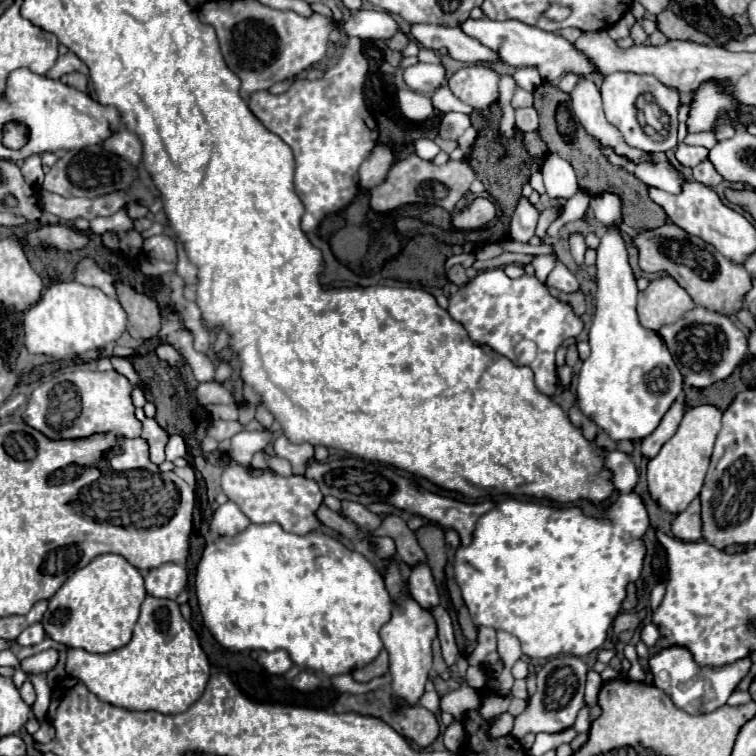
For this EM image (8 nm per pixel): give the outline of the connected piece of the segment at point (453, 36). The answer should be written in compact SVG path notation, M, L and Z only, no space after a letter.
M411 24L409 34L411 38L415 38L415 42L435 52L439 48L447 48L451 58L465 64L477 64L477 62L493 64L499 60L499 56L493 50L489 50L475 38L469 38L459 28L449 28L441 24Z

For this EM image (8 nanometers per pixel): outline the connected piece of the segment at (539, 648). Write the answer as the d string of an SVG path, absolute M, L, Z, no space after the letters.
M607 452L605 466L613 470L617 496L605 516L589 518L579 508L547 508L543 504L509 498L479 518L471 546L459 546L455 554L455 580L477 626L505 630L519 638L529 658L553 658L559 654L587 656L603 646L613 618L621 610L625 588L641 574L645 548L641 536L649 528L649 516L641 498L633 492L637 468L629 454Z

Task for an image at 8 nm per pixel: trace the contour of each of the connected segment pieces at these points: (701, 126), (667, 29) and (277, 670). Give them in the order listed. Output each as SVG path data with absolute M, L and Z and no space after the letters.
M705 80L693 92L687 116L687 132L713 132L715 122L723 114L731 114L737 108L735 96L727 92L727 84L715 84Z
M669 8L663 10L657 16L657 28L669 38L669 40L691 40L701 44L711 44L711 38L695 28L691 28L681 16L673 14Z
M255 650L251 652L251 656L271 674L285 674L289 668L291 668L291 658L285 650L273 650L273 652L267 652L267 650Z

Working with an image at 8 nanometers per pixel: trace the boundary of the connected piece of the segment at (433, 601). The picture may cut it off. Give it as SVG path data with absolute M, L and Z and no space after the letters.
M419 564L411 570L409 590L421 608L427 608L429 612L433 612L433 608L439 606L439 592L427 564Z

